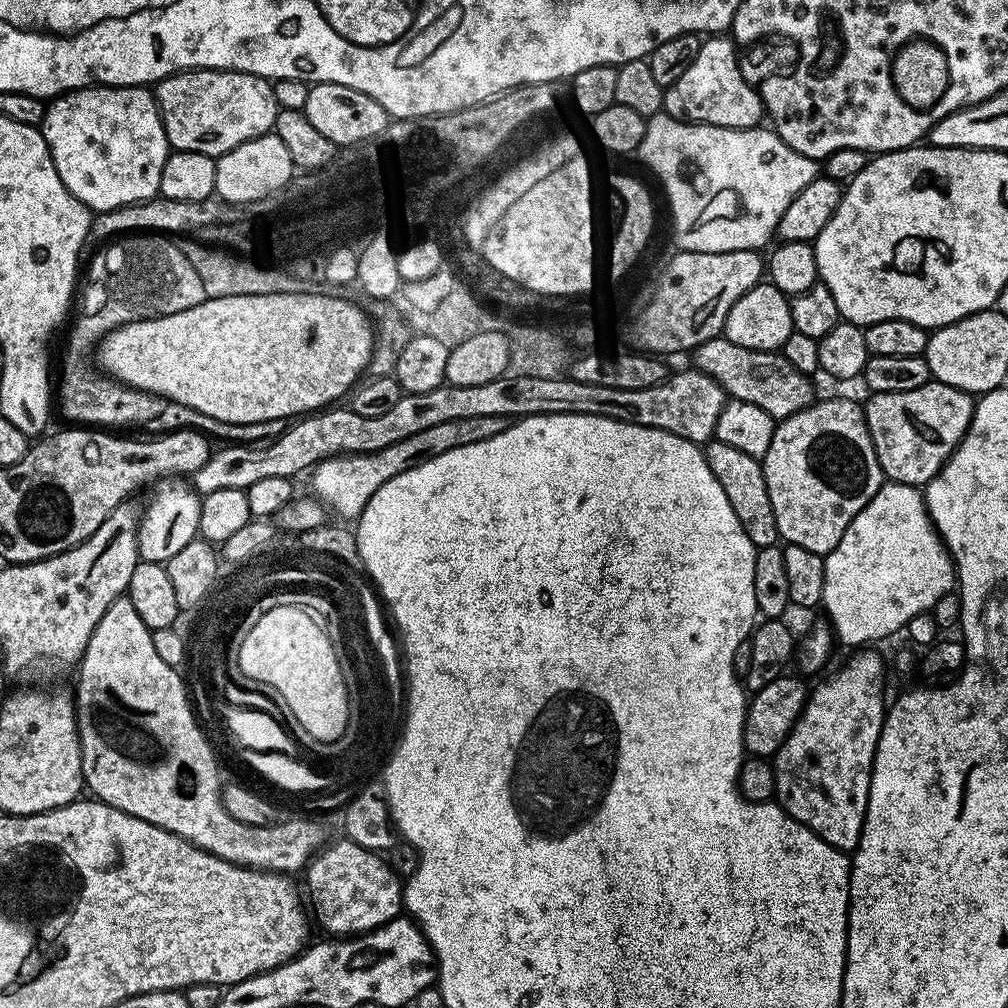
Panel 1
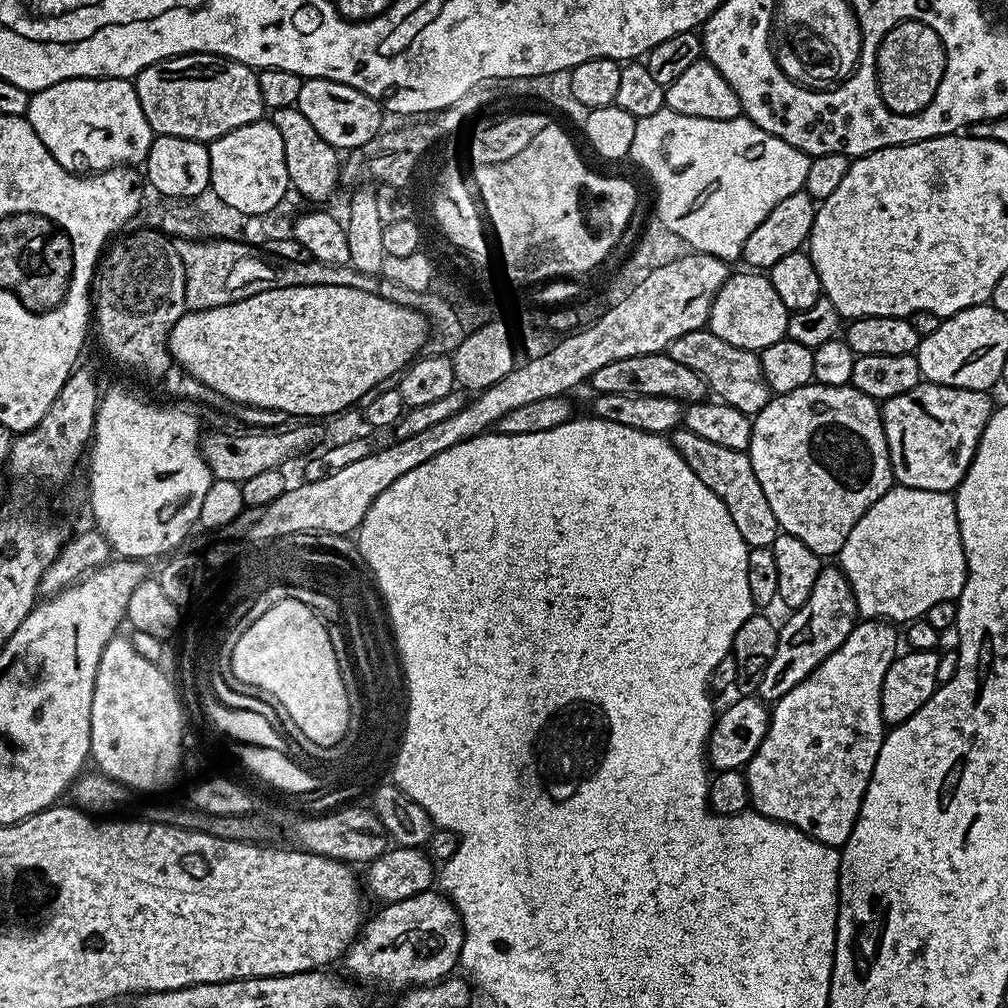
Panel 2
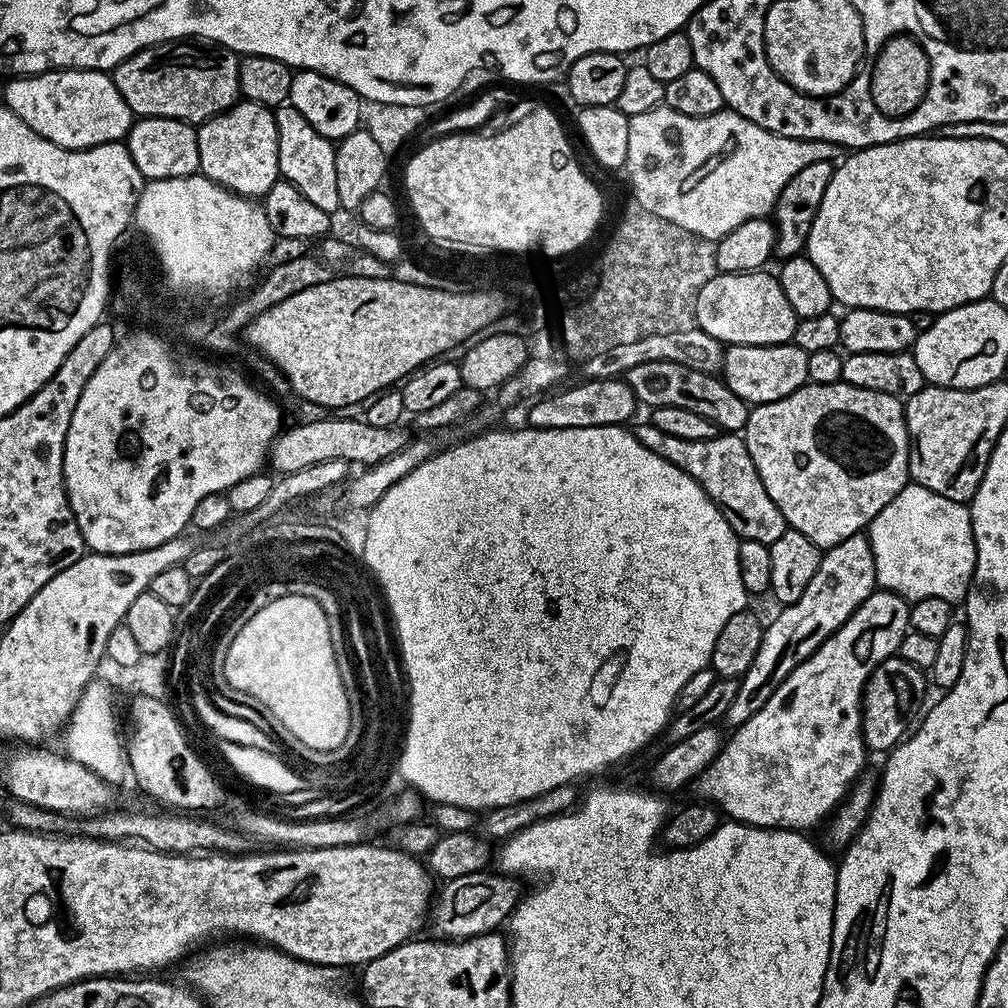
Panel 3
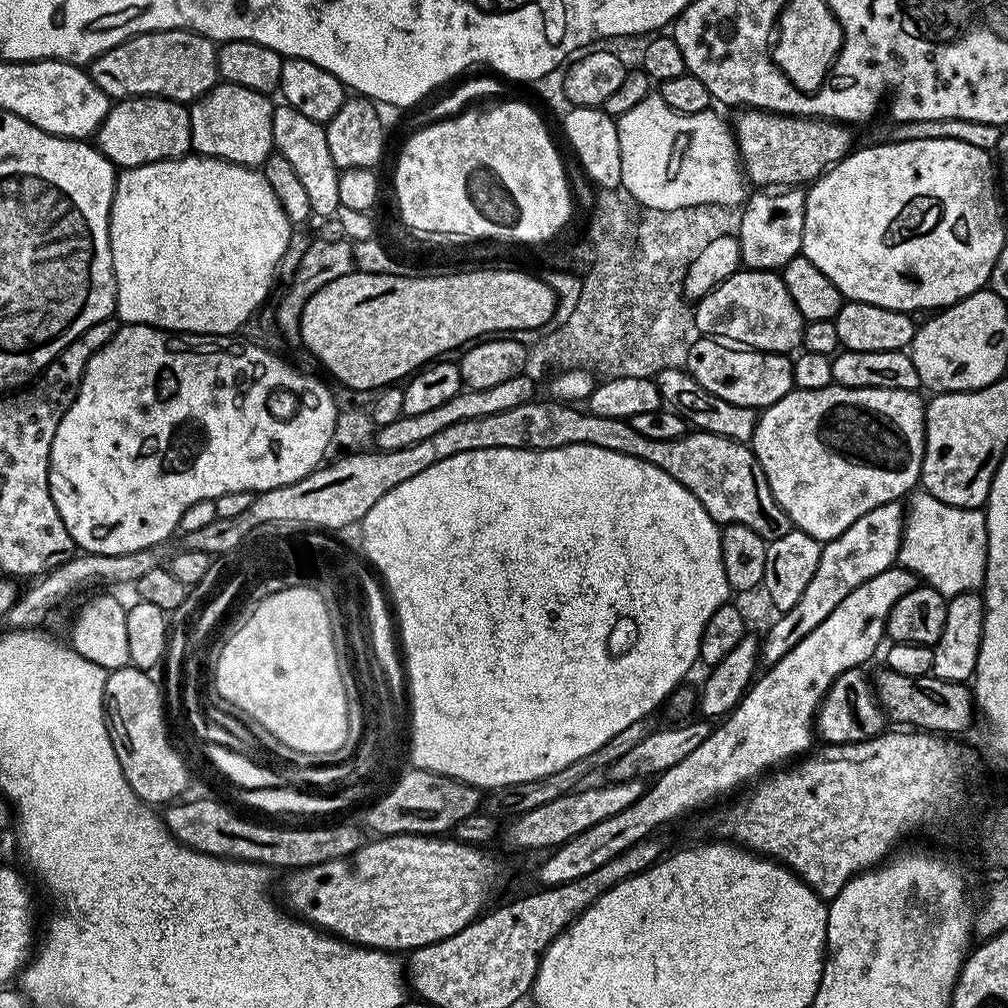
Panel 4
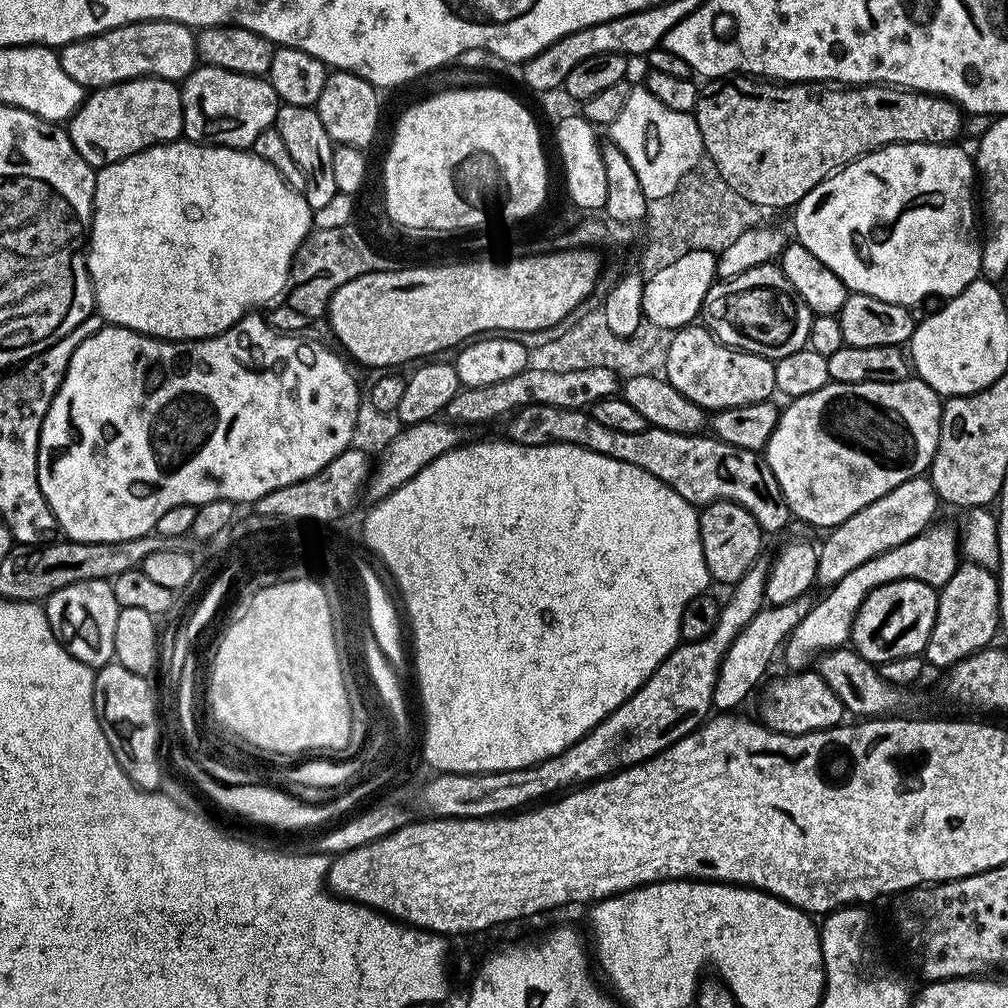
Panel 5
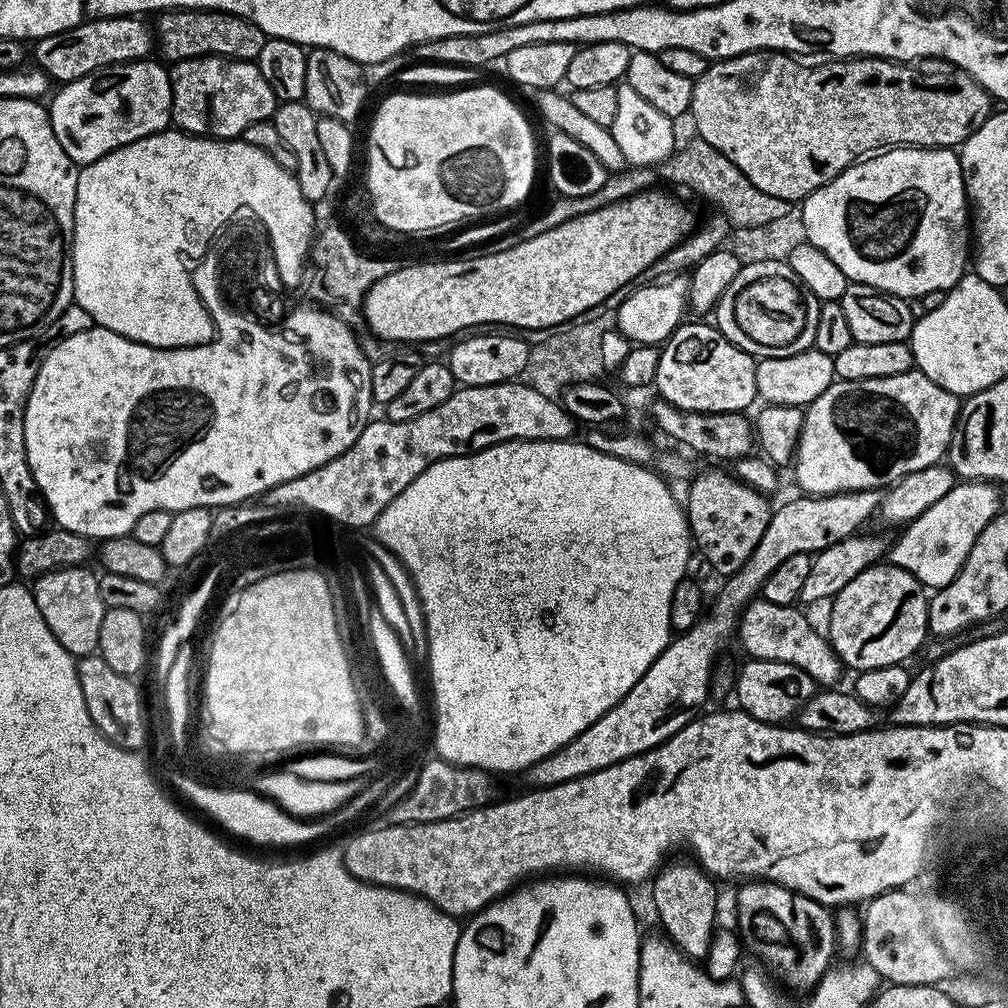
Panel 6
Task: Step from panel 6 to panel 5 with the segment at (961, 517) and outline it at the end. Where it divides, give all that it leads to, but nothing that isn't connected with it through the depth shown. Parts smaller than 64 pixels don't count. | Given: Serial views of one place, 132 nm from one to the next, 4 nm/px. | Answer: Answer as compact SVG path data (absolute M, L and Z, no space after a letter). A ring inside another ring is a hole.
M933 523L922 534L910 538L910 542L902 542L902 546L894 546L894 550L886 550L882 554L870 558L870 562L862 562L862 566L858 566L858 570L850 570L850 574L846 574L846 578L842 578L836 584L831 585L825 591L828 593L817 604L815 601L809 607L806 618L802 618L802 622L798 622L798 626L788 636L786 643L783 645L782 660L784 656L785 662L790 666L789 669L807 669L817 659L818 654L823 654L834 648L845 647L852 635L854 618L858 614L866 594L870 594L870 590L874 590L878 586L886 586L886 582L891 580L917 580L918 582L926 582L933 586L950 582L950 578L956 572L962 560L962 544L958 539L957 529L955 532L950 525L940 523Z

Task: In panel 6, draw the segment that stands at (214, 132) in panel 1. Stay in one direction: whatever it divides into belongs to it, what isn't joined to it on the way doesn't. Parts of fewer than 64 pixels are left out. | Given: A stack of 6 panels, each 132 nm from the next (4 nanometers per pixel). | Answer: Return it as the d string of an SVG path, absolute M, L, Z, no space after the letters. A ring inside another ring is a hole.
M110 16L95 20L83 20L70 30L62 30L58 34L44 36L35 41L30 56L35 67L48 75L49 81L57 85L69 84L78 78L86 78L86 74L94 74L103 68L115 64L125 64L131 60L146 60L154 52L154 32L143 24L143 19L136 16Z

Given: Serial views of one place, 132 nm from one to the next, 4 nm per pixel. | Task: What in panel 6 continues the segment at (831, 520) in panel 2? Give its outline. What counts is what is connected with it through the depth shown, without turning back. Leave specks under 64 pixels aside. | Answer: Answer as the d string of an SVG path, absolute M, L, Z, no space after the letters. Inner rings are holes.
M913 370L906 374L894 374L890 378L870 378L869 380L836 380L821 396L814 398L812 404L807 405L804 414L804 425L800 441L796 447L794 465L796 464L796 484L801 493L810 496L833 496L839 492L857 492L858 490L887 489L897 484L906 474L914 474L914 470L929 468L931 464L940 464L945 459L948 445L952 443L952 433L956 430L956 421L960 418L961 397L956 396L950 390L938 386L930 378L926 378L923 372Z

